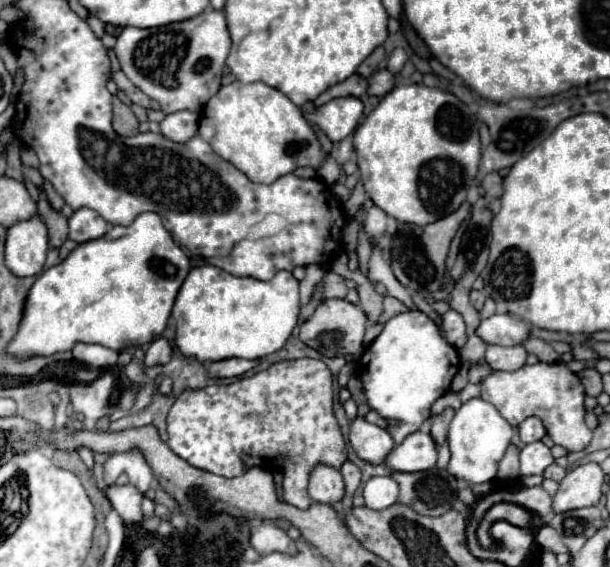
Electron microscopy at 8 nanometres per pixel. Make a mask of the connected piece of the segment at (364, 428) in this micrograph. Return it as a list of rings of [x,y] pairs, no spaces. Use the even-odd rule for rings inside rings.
[[[355,417],[351,421],[349,441],[355,453],[371,465],[381,465],[389,455],[389,451],[393,451],[395,447],[393,437],[389,435],[387,429],[371,425],[363,417]]]

